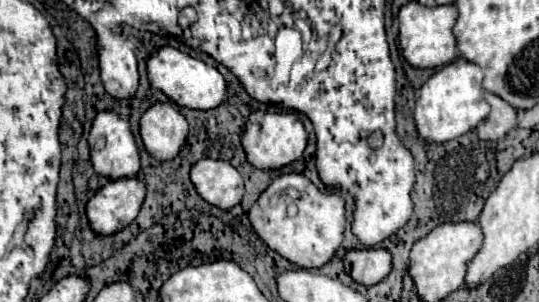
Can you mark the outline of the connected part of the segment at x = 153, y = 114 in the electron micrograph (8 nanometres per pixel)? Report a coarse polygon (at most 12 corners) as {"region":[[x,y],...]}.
{"region":[[156,102],[140,118],[140,136],[156,160],[172,160],[188,122]]}

